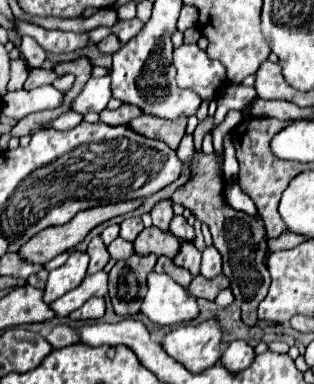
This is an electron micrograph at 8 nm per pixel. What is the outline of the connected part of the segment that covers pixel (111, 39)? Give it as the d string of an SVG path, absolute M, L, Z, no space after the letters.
M110 34L110 36L106 36L104 40L98 42L98 50L104 52L104 54L114 54L118 48L120 48L120 40L114 34Z

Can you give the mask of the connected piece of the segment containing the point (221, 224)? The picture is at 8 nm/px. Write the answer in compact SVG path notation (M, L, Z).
M194 150L192 160L190 160L190 180L174 192L172 200L176 204L190 208L200 222L206 222L210 226L214 246L220 250L222 260L224 260L224 274L230 280L230 288L234 292L236 302L242 306L242 320L248 326L254 326L258 320L256 308L268 294L268 286L270 286L270 274L266 268L266 256L268 256L266 226L262 224L262 218L258 214L248 216L228 206L224 198L222 166L224 166L222 154L216 154L216 152L206 154L202 150Z

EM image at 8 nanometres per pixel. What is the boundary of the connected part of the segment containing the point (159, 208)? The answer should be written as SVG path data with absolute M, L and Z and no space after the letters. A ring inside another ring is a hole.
M164 198L164 200L156 202L156 206L150 212L150 216L154 220L154 226L158 226L162 230L168 230L168 224L172 220L172 214L174 212L172 212L172 200L170 198Z

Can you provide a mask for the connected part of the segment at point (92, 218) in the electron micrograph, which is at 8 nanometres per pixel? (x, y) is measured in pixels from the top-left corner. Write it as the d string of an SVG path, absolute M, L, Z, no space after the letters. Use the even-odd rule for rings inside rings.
M128 200L128 202L118 202L118 204L106 204L98 208L88 208L86 212L78 212L70 224L64 226L54 226L54 228L44 228L38 236L32 236L20 250L18 254L28 260L28 262L38 262L46 264L54 256L66 250L74 250L74 246L84 240L84 236L98 224L108 222L114 216L132 212L138 208L142 200Z

